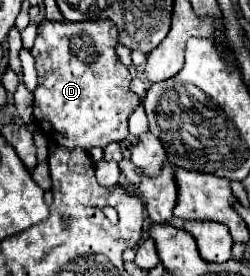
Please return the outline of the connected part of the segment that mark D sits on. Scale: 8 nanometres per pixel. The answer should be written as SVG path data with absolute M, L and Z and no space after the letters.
M42 20L38 36L32 46L38 70L38 86L34 90L34 120L40 130L62 148L90 150L94 146L106 148L114 140L128 136L128 118L138 108L140 96L130 92L130 72L116 56L118 30L110 20L86 20L86 22L50 22Z

